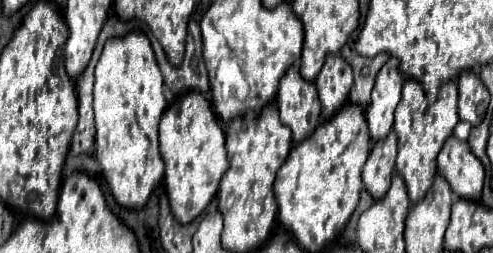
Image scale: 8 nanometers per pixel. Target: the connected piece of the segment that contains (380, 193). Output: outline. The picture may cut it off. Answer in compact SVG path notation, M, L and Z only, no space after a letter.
M391 132L385 140L373 144L369 160L363 168L363 186L373 196L373 200L381 200L391 184L391 176L395 172L397 158L397 136Z

